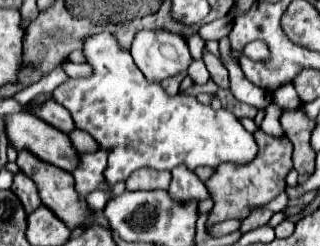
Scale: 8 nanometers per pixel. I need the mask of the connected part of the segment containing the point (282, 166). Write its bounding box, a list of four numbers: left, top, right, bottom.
[207,132,293,224]

